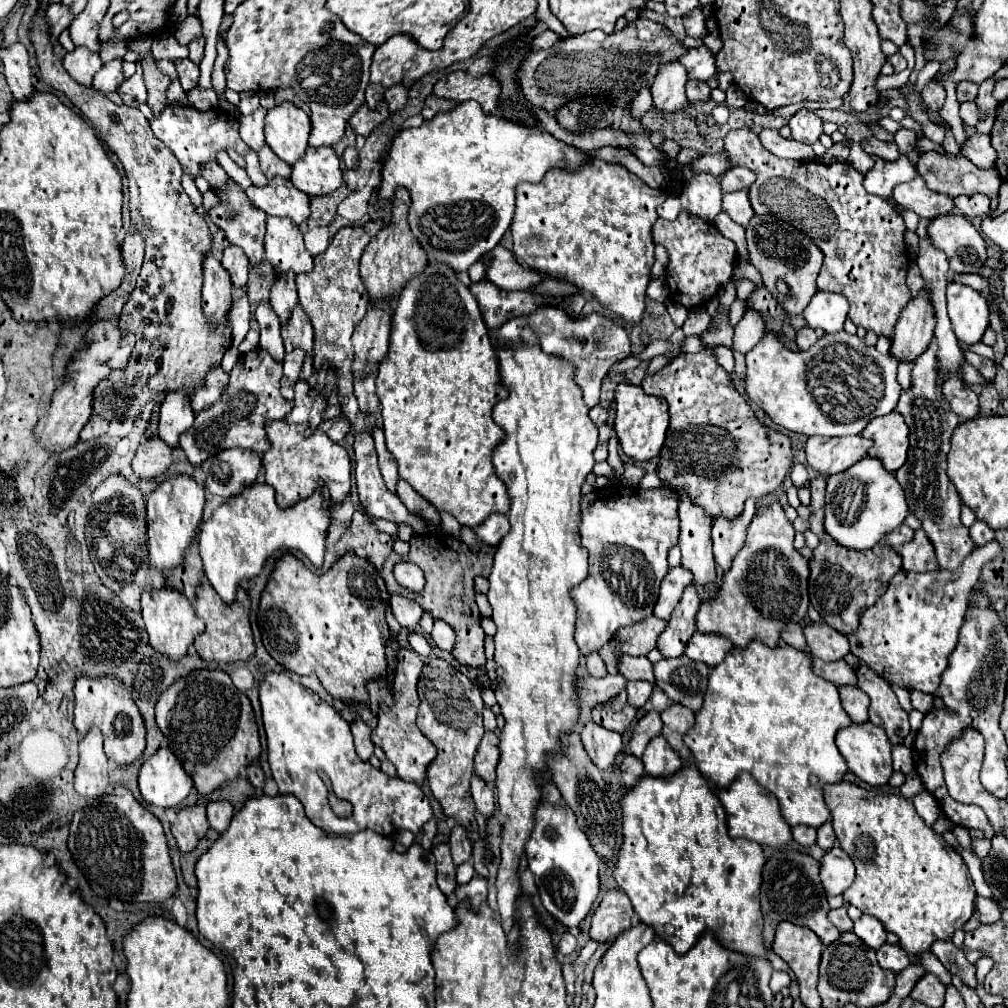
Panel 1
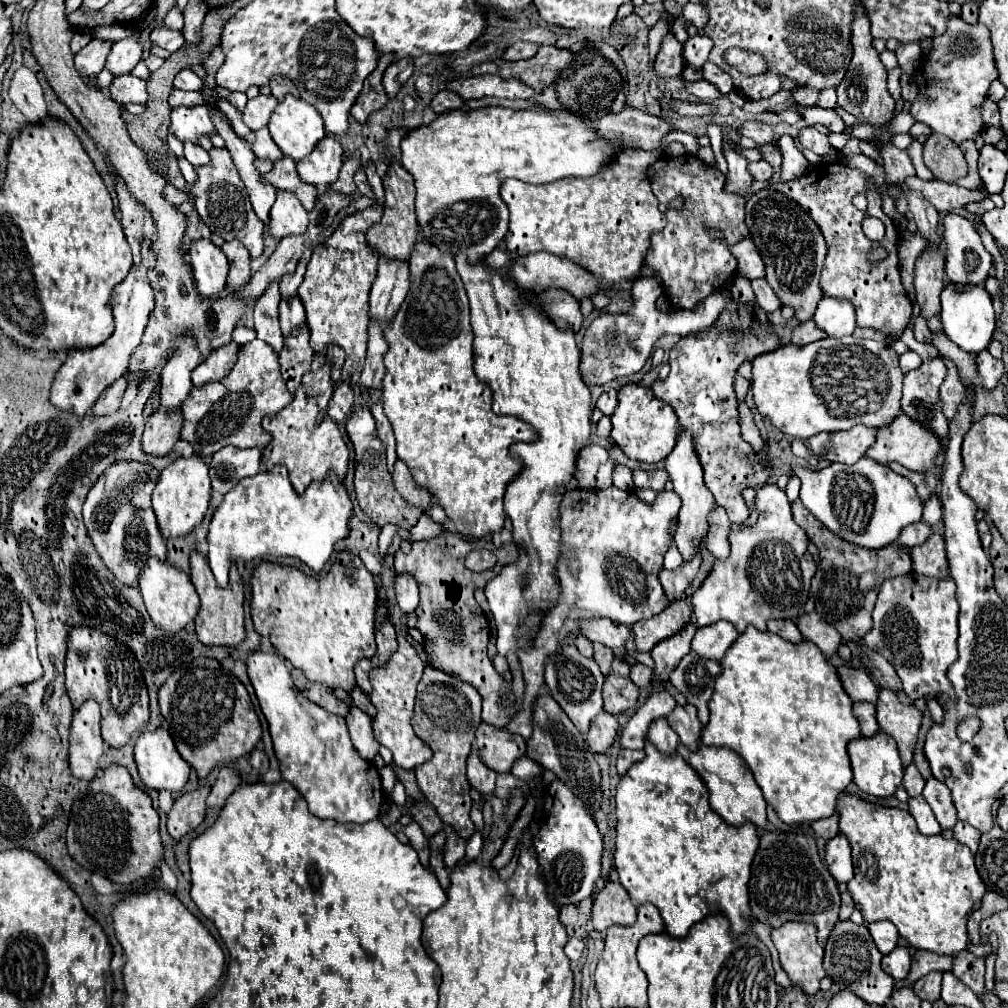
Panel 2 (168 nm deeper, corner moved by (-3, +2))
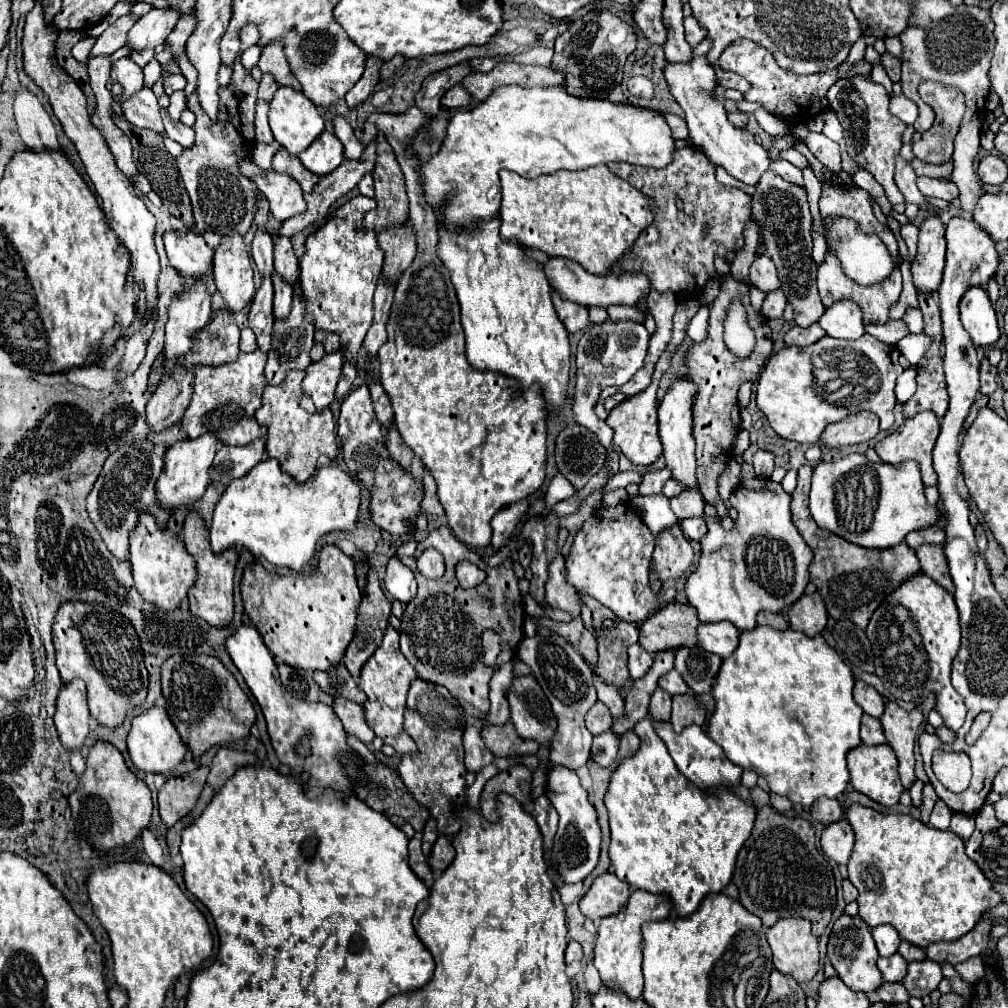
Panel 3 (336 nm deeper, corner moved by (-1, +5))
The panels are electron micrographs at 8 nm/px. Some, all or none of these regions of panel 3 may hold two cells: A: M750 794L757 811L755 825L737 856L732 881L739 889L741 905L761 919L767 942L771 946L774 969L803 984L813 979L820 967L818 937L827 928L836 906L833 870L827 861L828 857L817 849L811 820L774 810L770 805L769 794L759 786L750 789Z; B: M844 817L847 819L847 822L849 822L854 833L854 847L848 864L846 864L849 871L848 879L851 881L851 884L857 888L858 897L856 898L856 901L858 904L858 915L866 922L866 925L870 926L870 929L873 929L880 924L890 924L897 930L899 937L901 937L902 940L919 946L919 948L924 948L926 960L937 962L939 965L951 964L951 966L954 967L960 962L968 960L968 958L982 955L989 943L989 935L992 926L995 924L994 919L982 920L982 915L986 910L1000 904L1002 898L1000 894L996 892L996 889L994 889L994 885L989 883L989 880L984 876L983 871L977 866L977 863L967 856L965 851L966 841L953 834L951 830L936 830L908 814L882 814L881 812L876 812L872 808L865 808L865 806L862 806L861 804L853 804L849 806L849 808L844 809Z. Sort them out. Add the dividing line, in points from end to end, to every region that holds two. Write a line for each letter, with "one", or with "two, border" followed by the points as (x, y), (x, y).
A: two, border (765, 930), (782, 917), (800, 917), (810, 923), (811, 931), (817, 937)
B: two, border (981, 920), (969, 931), (952, 941), (940, 940), (931, 942), (924, 948)

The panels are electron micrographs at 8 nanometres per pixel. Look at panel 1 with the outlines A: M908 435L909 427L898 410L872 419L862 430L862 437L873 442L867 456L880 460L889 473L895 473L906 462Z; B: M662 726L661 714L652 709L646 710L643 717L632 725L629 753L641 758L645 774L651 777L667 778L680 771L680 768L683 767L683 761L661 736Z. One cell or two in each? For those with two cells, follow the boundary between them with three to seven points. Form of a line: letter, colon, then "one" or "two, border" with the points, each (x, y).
A: one
B: two, border (660, 735), (655, 736), (647, 744), (641, 757)

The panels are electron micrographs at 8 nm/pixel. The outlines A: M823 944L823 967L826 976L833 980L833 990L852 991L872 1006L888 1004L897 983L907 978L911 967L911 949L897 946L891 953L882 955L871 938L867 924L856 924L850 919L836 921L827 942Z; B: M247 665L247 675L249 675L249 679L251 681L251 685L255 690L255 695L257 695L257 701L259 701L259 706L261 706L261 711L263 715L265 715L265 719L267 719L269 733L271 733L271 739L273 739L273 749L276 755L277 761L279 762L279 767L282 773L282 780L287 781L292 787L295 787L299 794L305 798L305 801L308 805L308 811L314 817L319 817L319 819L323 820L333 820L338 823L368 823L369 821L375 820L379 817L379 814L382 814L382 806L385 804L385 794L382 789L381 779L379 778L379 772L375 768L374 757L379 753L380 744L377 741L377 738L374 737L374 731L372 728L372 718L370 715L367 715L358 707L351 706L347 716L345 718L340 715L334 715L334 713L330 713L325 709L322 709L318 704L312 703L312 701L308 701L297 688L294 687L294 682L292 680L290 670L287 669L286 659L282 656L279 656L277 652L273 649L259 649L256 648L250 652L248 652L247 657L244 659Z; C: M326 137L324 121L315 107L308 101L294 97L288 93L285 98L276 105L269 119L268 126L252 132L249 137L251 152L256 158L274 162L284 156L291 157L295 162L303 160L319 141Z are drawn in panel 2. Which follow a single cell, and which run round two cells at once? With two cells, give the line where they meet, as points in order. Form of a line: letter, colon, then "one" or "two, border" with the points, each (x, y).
A: two, border (884, 955), (881, 959), (881, 967), (896, 983)
B: two, border (344, 718), (348, 737), (352, 745), (360, 756), (371, 762)
C: two, border (268, 126), (270, 136), (283, 156)

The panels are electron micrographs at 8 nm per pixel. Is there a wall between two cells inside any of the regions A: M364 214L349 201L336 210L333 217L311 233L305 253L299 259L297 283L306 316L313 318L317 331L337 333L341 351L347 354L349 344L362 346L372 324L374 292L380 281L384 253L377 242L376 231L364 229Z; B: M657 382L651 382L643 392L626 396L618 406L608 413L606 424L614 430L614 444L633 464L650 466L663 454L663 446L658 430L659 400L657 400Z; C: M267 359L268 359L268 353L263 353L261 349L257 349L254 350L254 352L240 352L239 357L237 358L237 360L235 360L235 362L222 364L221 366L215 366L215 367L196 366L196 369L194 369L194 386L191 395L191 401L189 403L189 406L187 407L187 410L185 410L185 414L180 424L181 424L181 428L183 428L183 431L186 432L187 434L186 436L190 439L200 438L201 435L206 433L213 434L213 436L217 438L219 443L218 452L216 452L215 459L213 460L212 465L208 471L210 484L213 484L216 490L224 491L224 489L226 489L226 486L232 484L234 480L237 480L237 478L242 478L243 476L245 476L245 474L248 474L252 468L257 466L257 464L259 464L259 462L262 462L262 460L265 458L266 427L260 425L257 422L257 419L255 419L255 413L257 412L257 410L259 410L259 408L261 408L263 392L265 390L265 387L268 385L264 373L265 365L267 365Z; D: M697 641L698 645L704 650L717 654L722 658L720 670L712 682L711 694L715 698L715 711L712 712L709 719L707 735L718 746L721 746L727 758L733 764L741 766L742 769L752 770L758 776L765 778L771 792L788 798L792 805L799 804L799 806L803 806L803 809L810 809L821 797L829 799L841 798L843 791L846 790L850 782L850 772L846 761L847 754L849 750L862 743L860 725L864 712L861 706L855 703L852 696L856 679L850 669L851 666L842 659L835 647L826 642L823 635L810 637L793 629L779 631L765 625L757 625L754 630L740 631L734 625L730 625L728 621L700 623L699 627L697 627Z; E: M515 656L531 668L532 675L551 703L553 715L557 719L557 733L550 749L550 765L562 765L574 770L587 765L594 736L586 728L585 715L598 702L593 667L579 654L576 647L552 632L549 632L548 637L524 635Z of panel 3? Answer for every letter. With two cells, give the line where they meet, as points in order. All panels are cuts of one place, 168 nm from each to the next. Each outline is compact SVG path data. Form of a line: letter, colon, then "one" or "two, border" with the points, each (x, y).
A: one
B: one
C: two, border (264, 439), (253, 439), (246, 445), (239, 446), (230, 444), (219, 445)
D: two, border (740, 631), (735, 649), (722, 659)
E: one

